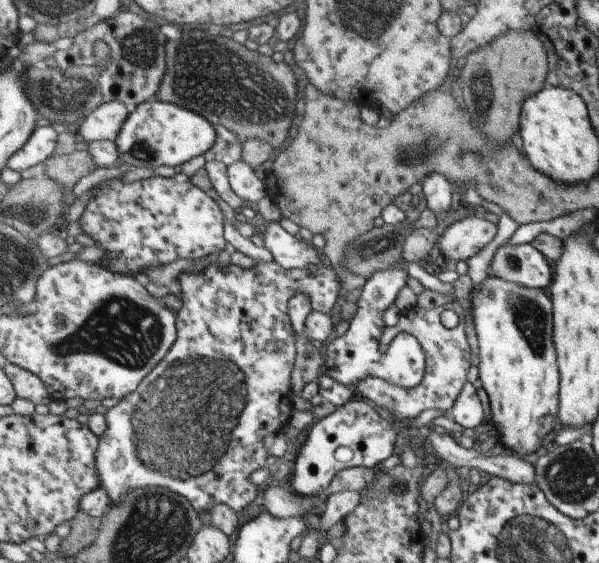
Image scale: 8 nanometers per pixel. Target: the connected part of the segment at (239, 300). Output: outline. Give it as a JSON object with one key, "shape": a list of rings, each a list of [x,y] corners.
{"shape":[[[275,259],[268,262],[258,262],[249,269],[244,269],[231,263],[223,269],[218,262],[210,262],[210,266],[202,272],[182,272],[177,281],[181,286],[181,299],[183,305],[177,312],[177,341],[175,342],[166,358],[154,368],[153,372],[141,382],[136,392],[123,398],[119,403],[112,407],[105,414],[108,420],[108,430],[100,437],[101,441],[97,450],[98,474],[102,480],[102,487],[107,489],[110,494],[112,504],[124,502],[124,498],[134,492],[136,488],[172,488],[174,492],[182,494],[190,500],[197,513],[209,513],[218,504],[226,504],[234,508],[237,513],[242,512],[246,506],[250,506],[256,500],[258,485],[252,482],[252,474],[258,468],[266,467],[270,462],[268,449],[264,446],[264,438],[275,432],[286,431],[289,428],[290,418],[292,417],[295,406],[293,404],[294,391],[292,390],[292,373],[297,359],[298,334],[295,332],[293,322],[289,315],[290,300],[298,294],[304,292],[313,299],[313,310],[331,314],[339,300],[341,292],[341,279],[332,266],[321,266],[316,268],[313,273],[307,273],[304,269],[286,270],[282,268]]]}

